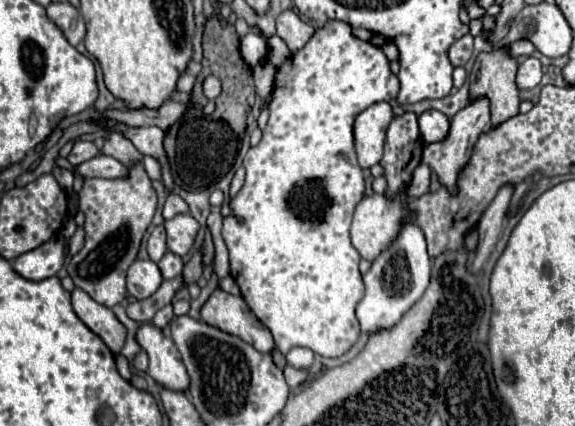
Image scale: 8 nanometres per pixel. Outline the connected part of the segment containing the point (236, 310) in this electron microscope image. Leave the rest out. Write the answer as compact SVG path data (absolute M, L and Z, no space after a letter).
M216 288L202 306L202 320L246 340L258 352L270 354L276 348L272 332L252 314L242 296L234 296Z

